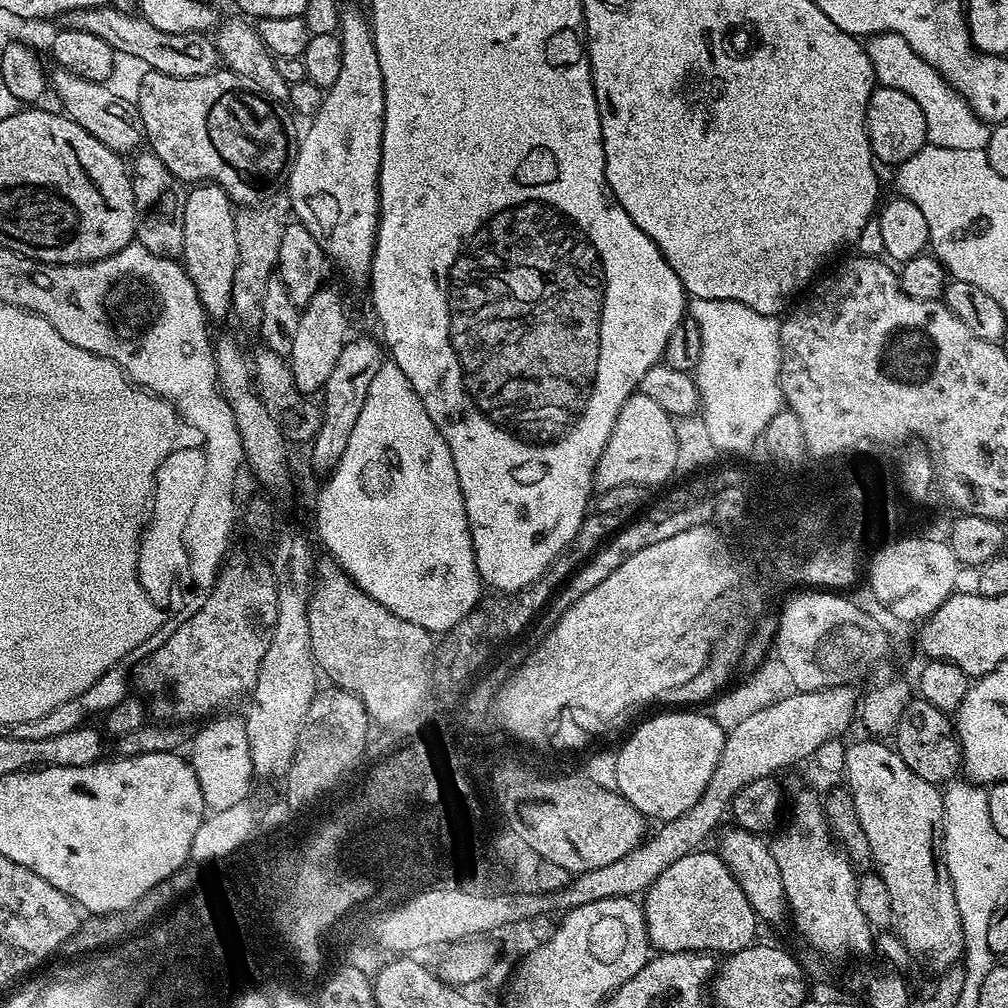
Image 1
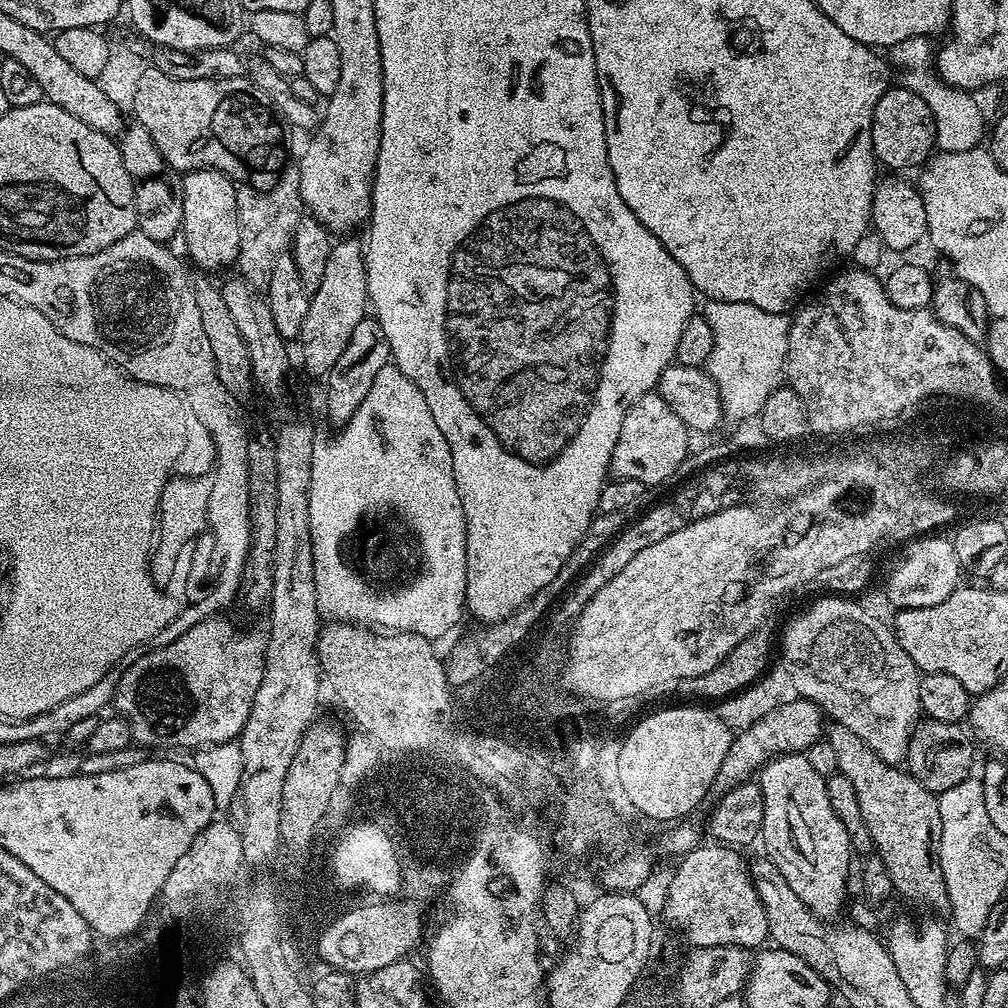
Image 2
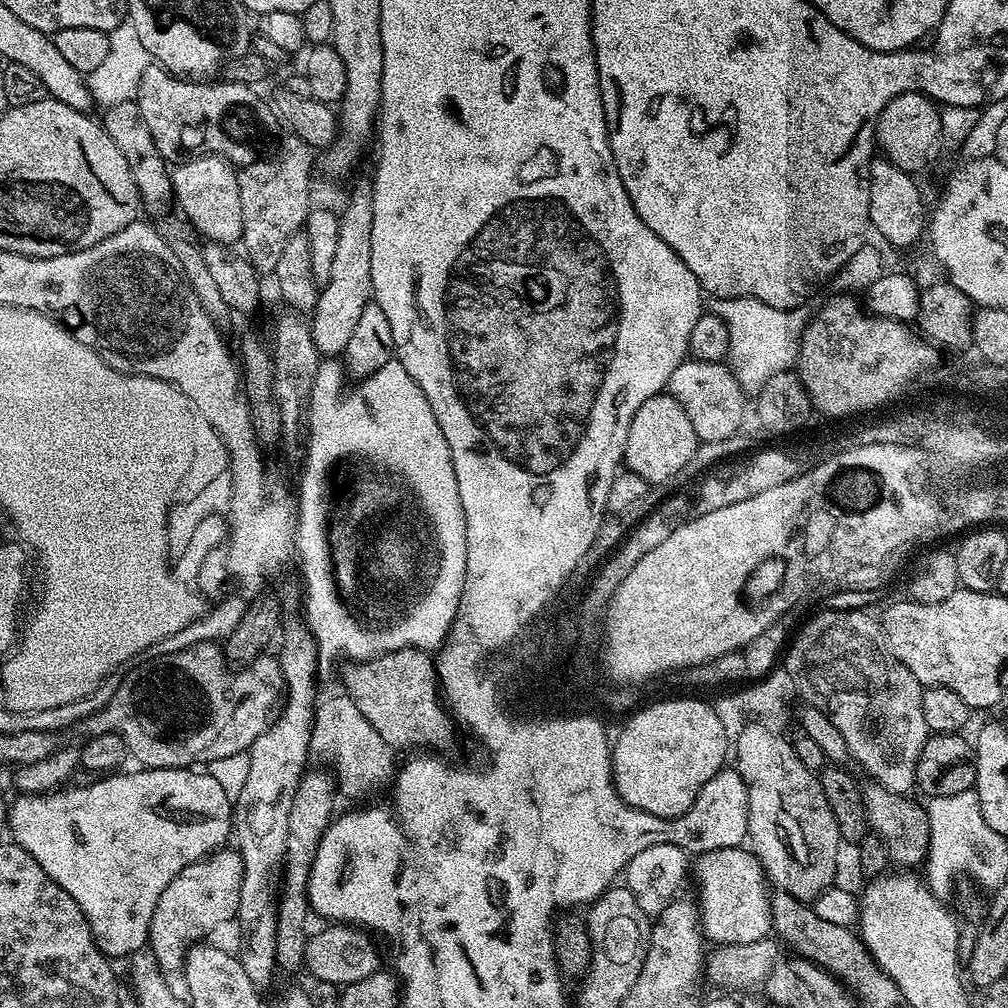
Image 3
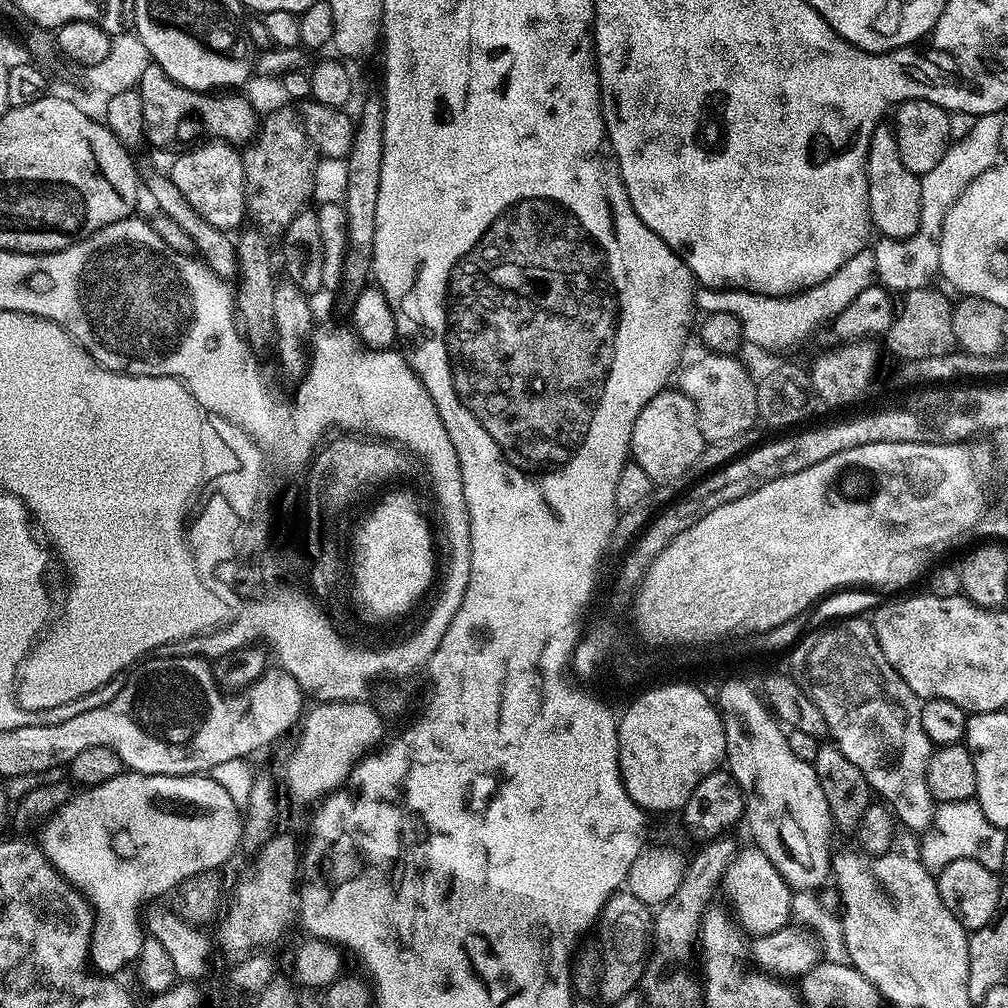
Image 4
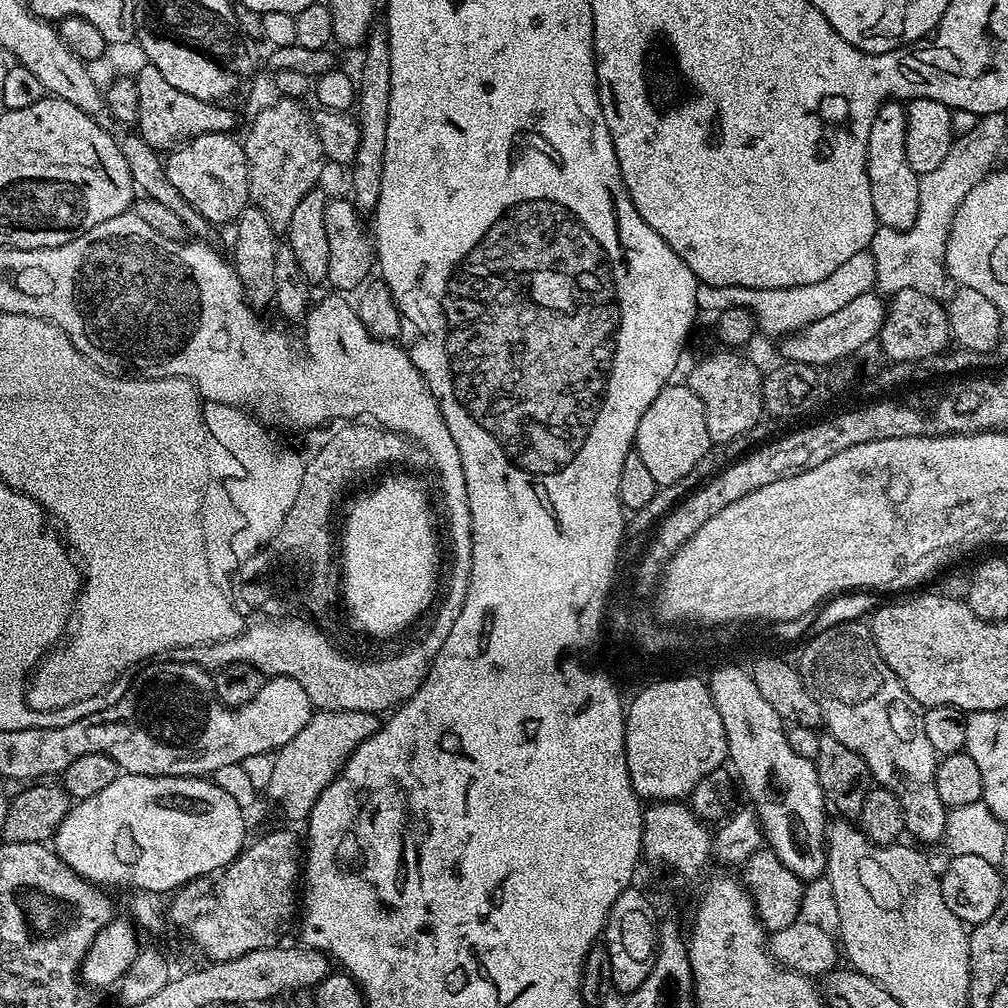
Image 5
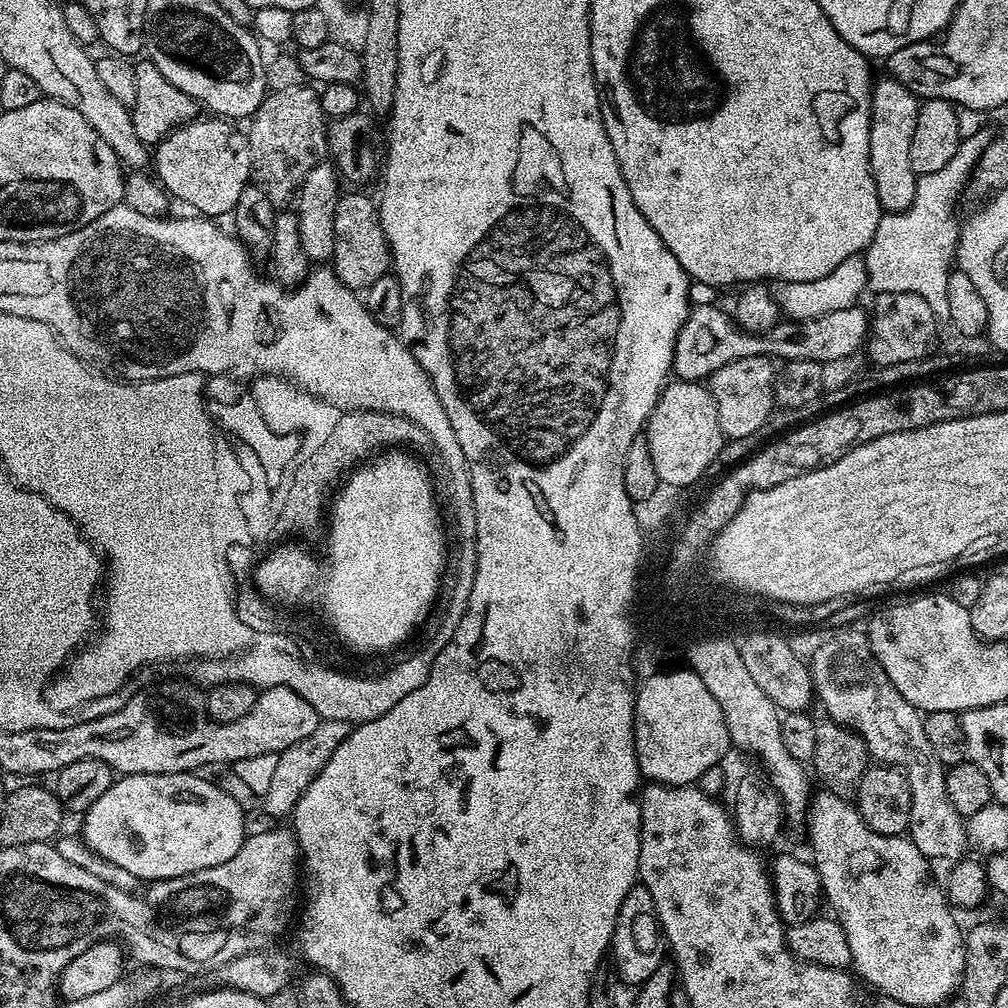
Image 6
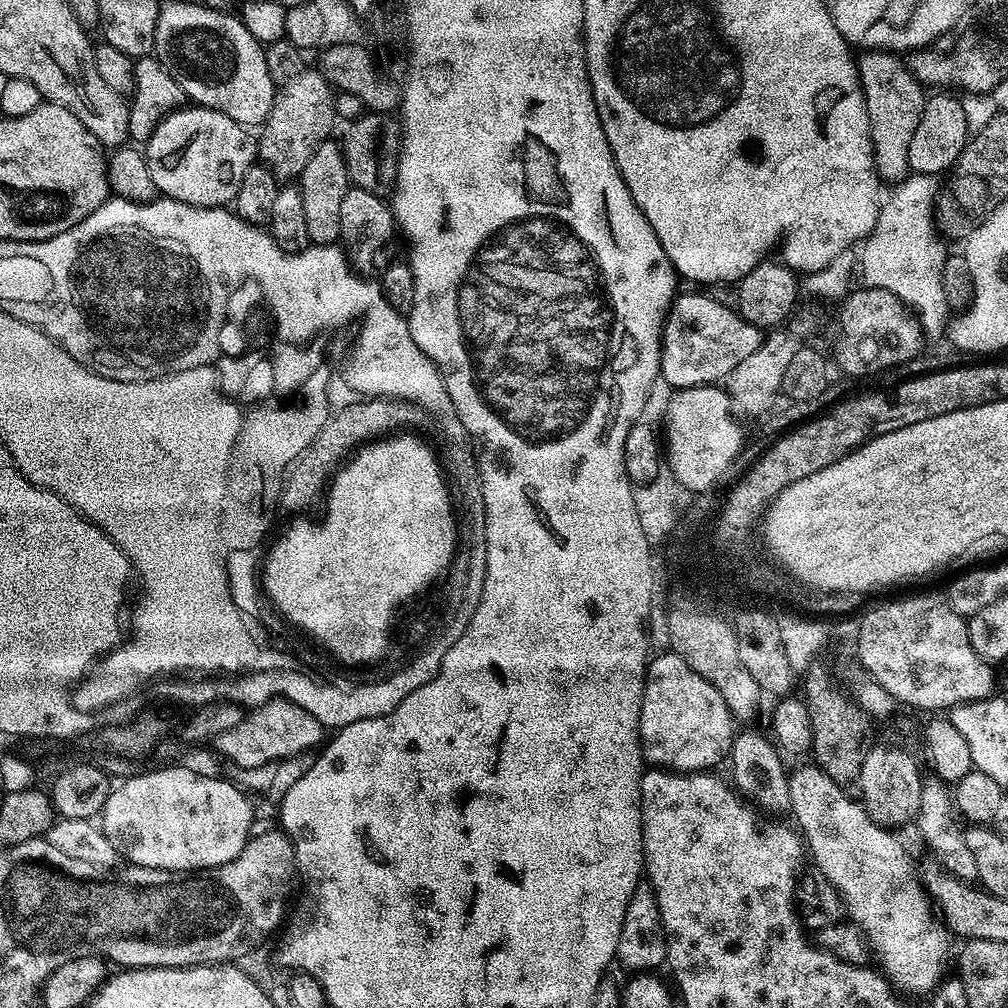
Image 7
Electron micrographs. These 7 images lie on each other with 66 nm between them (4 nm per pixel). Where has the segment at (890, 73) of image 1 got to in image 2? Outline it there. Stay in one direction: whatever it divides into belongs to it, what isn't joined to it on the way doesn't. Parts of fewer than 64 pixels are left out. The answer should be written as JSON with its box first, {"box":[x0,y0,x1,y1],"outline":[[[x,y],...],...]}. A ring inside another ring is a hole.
{"box":[890,36,986,152],"outline":[[[911,36],[892,45],[890,49],[891,67],[898,70],[899,83],[905,88],[914,90],[914,94],[918,94],[930,108],[936,131],[935,147],[939,151],[968,152],[971,148],[979,148],[986,136],[984,112],[980,109],[979,102],[972,97],[975,95],[971,91],[950,86],[940,76],[934,64],[932,68],[932,52],[934,56],[934,44],[932,48],[932,43],[933,41],[929,37]]]}

